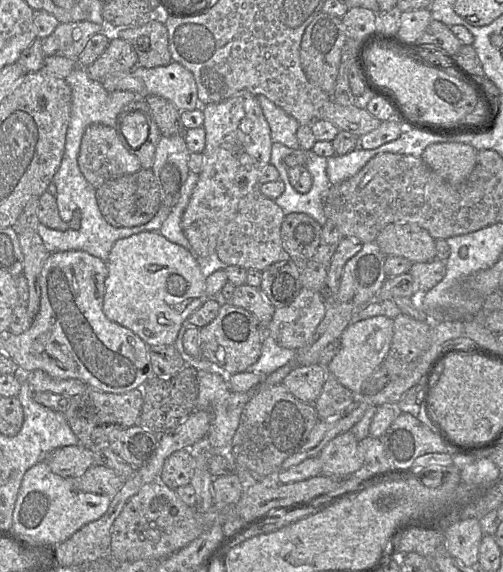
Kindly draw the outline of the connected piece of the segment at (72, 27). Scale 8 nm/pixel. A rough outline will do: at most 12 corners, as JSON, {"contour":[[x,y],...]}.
{"contour":[[88,20],[60,23],[42,39],[45,56],[77,60],[106,25]]}

